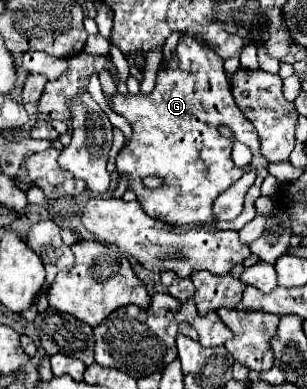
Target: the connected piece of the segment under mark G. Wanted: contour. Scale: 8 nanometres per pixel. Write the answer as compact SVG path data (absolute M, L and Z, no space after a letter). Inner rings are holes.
M181 36L167 68L157 74L155 90L149 96L115 94L111 98L111 108L125 116L133 128L131 142L117 156L117 170L129 176L129 188L137 194L137 200L149 216L179 226L215 222L211 212L215 198L251 170L257 172L257 186L249 188L243 212L235 220L215 222L215 226L221 230L241 230L257 214L253 202L261 194L259 188L267 176L267 162L259 154L259 136L243 112L239 112L227 82L223 60L207 42L195 36ZM219 126L229 126L233 138L221 136ZM233 140L251 148L253 160L247 168L235 168L231 160ZM145 176L161 176L165 186L155 190L145 188L141 186Z

